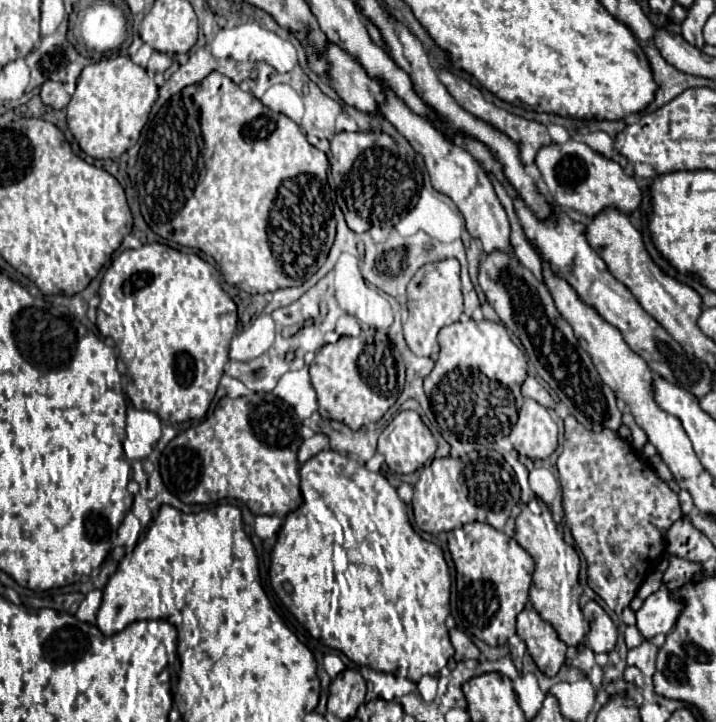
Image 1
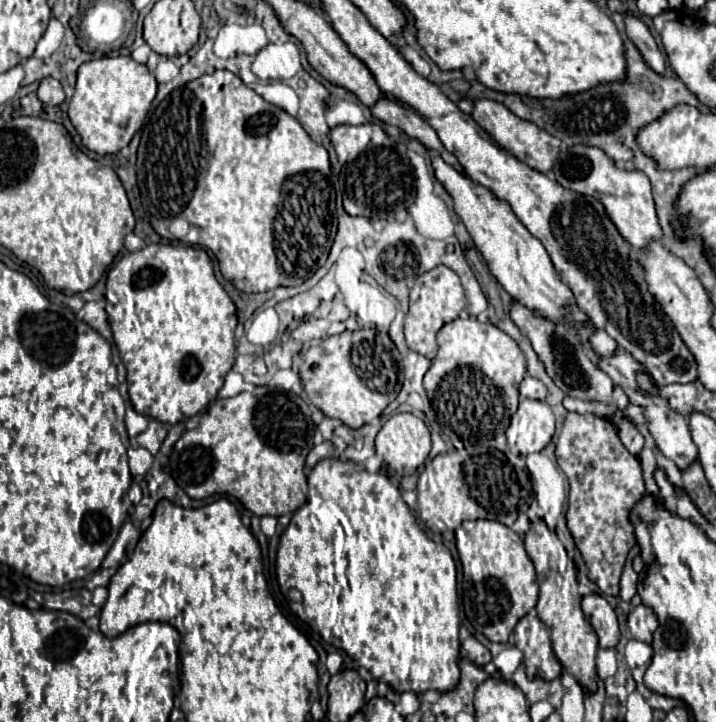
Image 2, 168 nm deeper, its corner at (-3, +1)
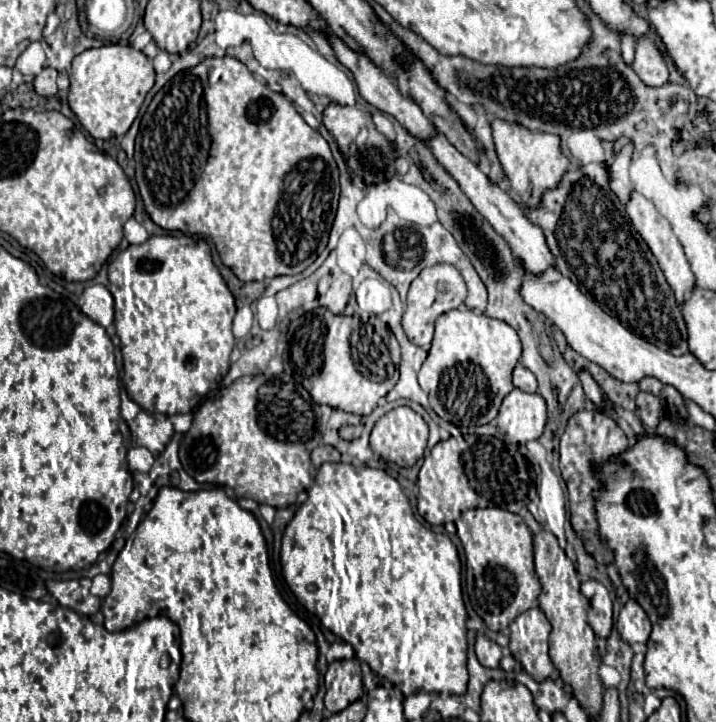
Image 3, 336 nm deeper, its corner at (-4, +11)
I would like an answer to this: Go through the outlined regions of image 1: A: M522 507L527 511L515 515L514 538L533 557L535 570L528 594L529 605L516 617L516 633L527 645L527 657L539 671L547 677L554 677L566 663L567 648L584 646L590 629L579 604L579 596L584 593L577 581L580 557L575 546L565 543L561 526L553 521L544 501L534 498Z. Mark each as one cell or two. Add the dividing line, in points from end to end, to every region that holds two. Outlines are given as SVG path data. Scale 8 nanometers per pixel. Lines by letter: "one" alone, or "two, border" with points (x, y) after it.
A: two, border (529, 605), (552, 627), (568, 646)

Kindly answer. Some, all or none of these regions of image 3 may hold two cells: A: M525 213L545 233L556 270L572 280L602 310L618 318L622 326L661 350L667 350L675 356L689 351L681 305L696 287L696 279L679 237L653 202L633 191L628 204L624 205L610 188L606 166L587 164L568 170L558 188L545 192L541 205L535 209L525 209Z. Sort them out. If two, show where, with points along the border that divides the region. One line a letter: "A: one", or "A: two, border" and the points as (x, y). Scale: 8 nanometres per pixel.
A: two, border (626, 205), (625, 211), (630, 224), (655, 258), (673, 292), (674, 300), (680, 307)

